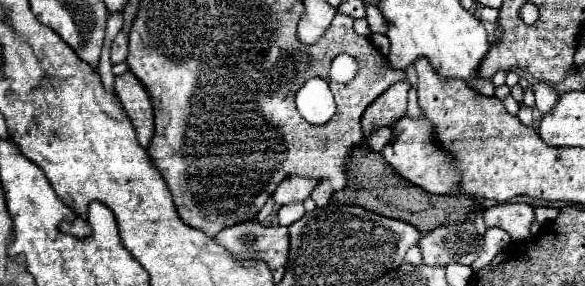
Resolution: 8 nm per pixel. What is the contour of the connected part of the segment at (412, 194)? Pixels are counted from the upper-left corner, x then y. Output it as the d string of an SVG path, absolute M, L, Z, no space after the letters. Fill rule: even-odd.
M366 145L352 149L350 169L352 169L352 173L350 173L350 181L348 181L346 189L342 193L334 193L332 203L360 205L378 215L410 223L420 233L434 231L436 227L442 227L442 225L464 223L468 219L468 213L484 209L484 207L476 207L474 199L470 199L468 195L442 195L442 197L438 195L436 197L436 195L426 193L424 189L410 185L410 181L398 177L398 173L394 173L390 167L386 167L386 161L380 153L370 151Z

